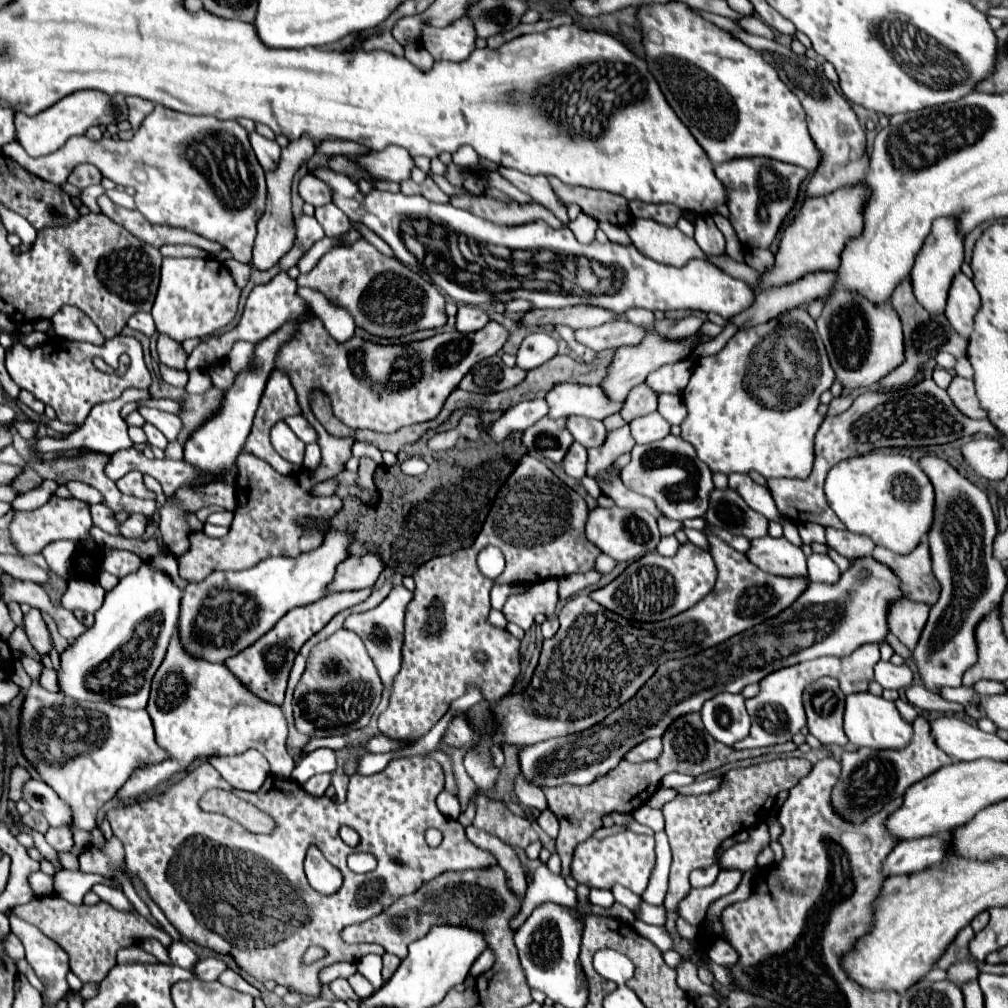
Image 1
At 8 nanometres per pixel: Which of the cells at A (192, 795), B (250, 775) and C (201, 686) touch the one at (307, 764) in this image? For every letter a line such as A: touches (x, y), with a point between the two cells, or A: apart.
A: touches (296, 781)
B: apart
C: touches (291, 771)

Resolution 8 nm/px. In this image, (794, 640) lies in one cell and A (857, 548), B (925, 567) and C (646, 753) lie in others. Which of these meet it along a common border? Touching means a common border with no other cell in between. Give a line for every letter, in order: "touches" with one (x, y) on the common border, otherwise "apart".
A: touches (860, 557)
B: touches (892, 572)
C: touches (640, 743)

